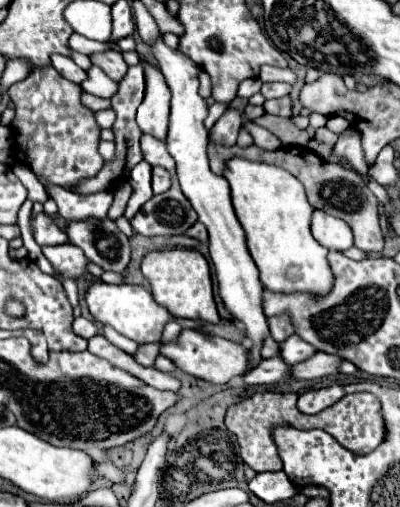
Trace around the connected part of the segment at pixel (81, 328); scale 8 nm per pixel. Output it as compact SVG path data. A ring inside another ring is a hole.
M75 318L75 322L73 322L73 330L79 334L79 336L83 336L85 340L89 340L89 338L93 338L97 332L99 332L99 328L91 322L91 320L87 320L87 318Z

